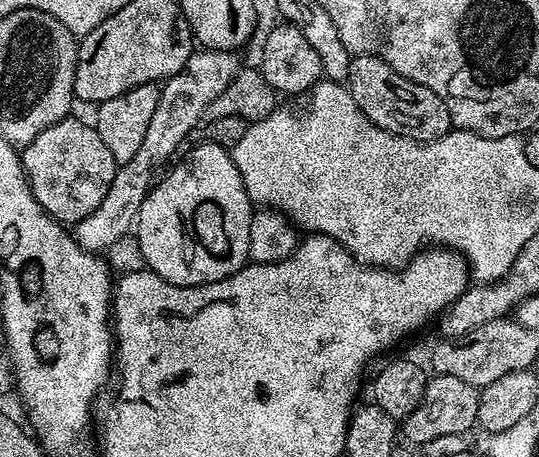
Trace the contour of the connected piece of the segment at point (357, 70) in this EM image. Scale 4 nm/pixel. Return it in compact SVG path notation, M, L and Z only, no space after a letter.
M353 56L349 62L347 87L366 120L393 136L405 136L418 142L436 142L448 136L454 127L445 101L427 90L427 86L411 82L411 78L403 78L403 74L387 66L387 62L378 56Z

